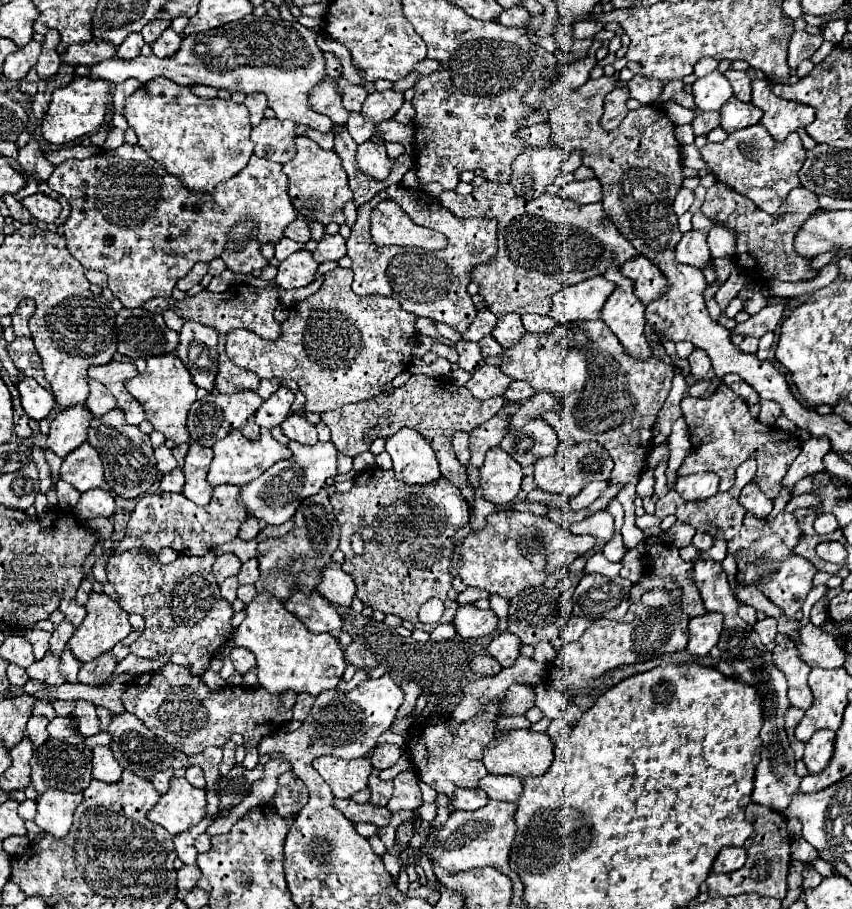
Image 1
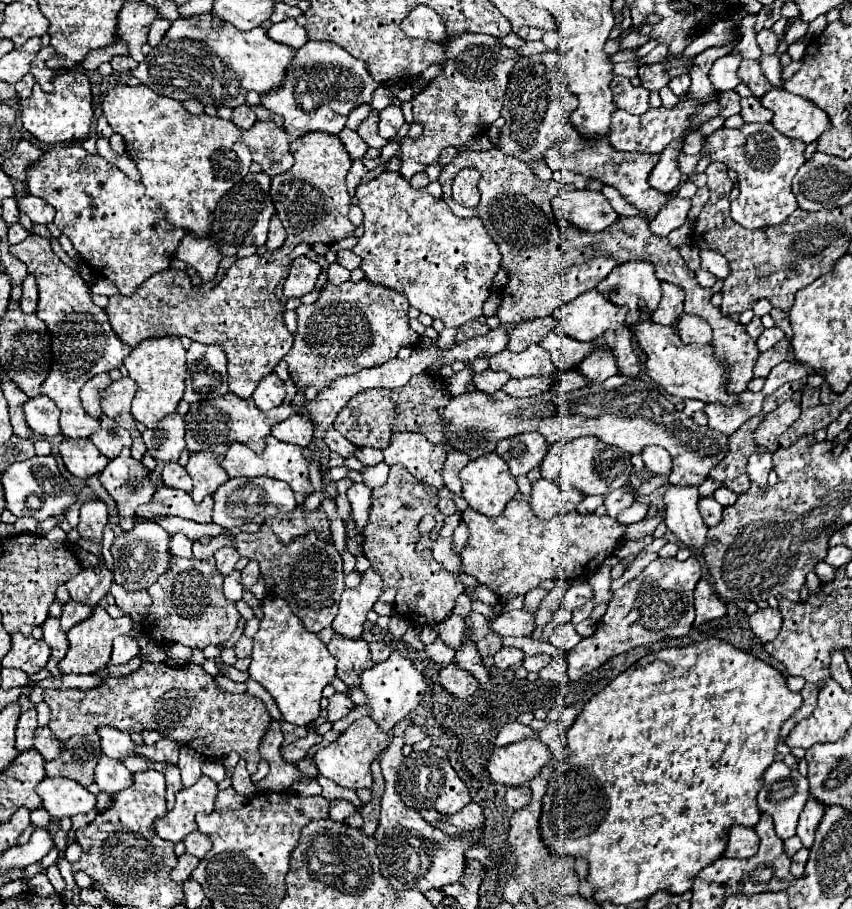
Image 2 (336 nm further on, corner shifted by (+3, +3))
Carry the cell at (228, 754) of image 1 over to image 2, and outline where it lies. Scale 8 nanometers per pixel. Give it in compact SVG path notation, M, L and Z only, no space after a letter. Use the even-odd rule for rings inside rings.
M243 758L239 760L239 764L237 764L237 768L235 768L231 780L233 780L235 792L239 792L241 796L251 796L251 794L257 790L255 784L251 782L251 778L249 778L249 772L247 772L247 768L245 768L245 760L243 760Z

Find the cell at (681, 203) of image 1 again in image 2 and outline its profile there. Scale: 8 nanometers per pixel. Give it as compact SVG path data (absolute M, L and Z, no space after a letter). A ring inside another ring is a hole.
M679 196L669 200L655 214L655 218L649 220L649 230L655 236L667 236L669 232L673 232L675 228L679 228L685 222L689 208L691 208L691 200L685 200L685 198L679 198Z

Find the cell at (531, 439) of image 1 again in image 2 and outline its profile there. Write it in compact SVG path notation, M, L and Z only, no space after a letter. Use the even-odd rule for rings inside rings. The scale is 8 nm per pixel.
M525 432L501 440L495 452L509 464L511 476L517 478L541 466L547 450L549 446L539 432Z

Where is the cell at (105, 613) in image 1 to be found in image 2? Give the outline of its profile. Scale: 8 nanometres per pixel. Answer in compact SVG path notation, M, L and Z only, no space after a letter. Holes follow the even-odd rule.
M97 606L89 620L83 620L81 624L77 624L75 628L71 628L67 632L67 636L69 636L69 652L59 662L61 674L95 674L97 670L103 670L109 664L113 638L119 636L119 634L129 634L131 628L133 628L133 620L129 616L111 618L107 614L107 610Z

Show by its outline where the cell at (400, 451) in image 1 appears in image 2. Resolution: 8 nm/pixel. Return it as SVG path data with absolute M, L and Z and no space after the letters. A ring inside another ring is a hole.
M395 432L391 434L391 446L385 448L385 464L403 464L417 480L423 480L437 490L445 488L443 484L443 464L447 450L441 444L429 442L423 434L415 432Z

